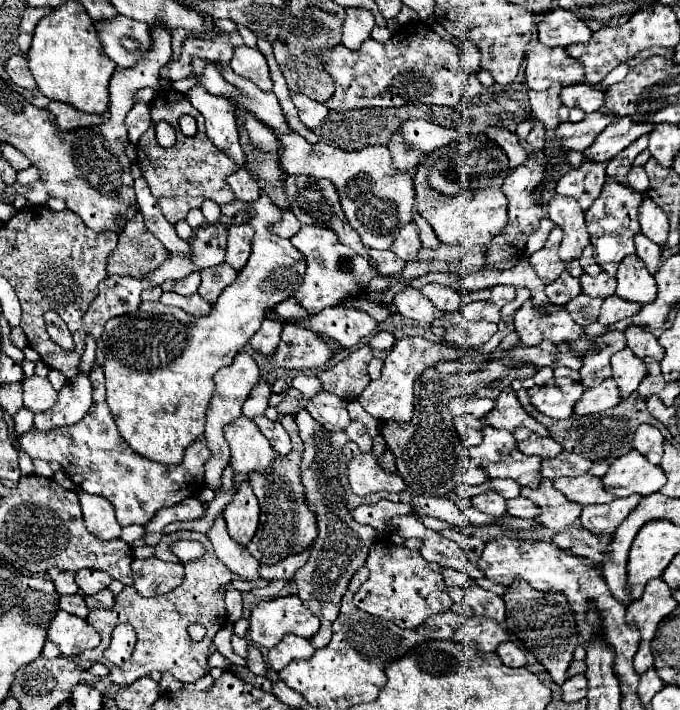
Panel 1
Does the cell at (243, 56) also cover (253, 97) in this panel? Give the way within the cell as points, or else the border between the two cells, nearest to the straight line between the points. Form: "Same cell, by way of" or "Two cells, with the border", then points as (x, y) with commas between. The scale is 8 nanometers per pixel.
Two cells, with the border (228, 64), (234, 73), (249, 79), (260, 89), (267, 92), (272, 90)

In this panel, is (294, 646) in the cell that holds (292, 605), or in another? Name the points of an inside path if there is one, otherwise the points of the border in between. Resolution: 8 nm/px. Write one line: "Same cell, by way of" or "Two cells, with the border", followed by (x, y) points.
Two cells, with the border (265, 651), (276, 647), (289, 634), (305, 637), (310, 640)

